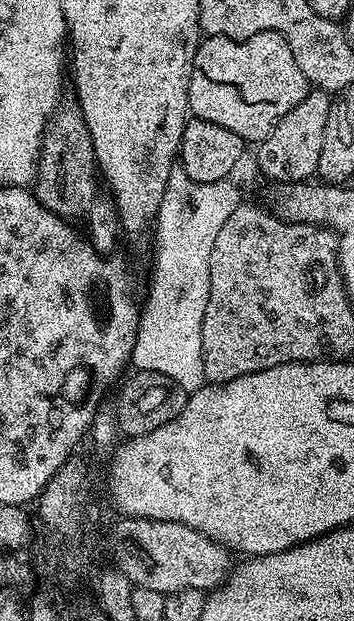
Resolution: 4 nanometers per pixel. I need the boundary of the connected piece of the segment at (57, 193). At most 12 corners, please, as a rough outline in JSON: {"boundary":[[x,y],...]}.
{"boundary":[[77,107],[42,132],[36,196],[57,217],[85,218],[100,185]]}

